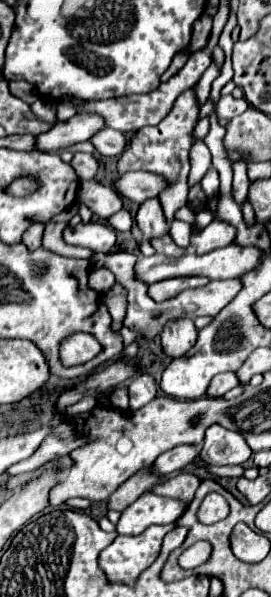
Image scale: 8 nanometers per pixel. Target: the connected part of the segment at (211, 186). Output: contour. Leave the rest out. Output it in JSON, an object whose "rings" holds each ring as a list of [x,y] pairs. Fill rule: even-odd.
{"rings":[[[210,168],[210,170],[206,172],[206,176],[202,178],[202,182],[200,182],[204,194],[208,194],[210,198],[214,196],[214,192],[218,192],[218,188],[220,188],[218,184],[220,184],[220,182],[218,182],[218,172],[216,172],[214,168]]]}

